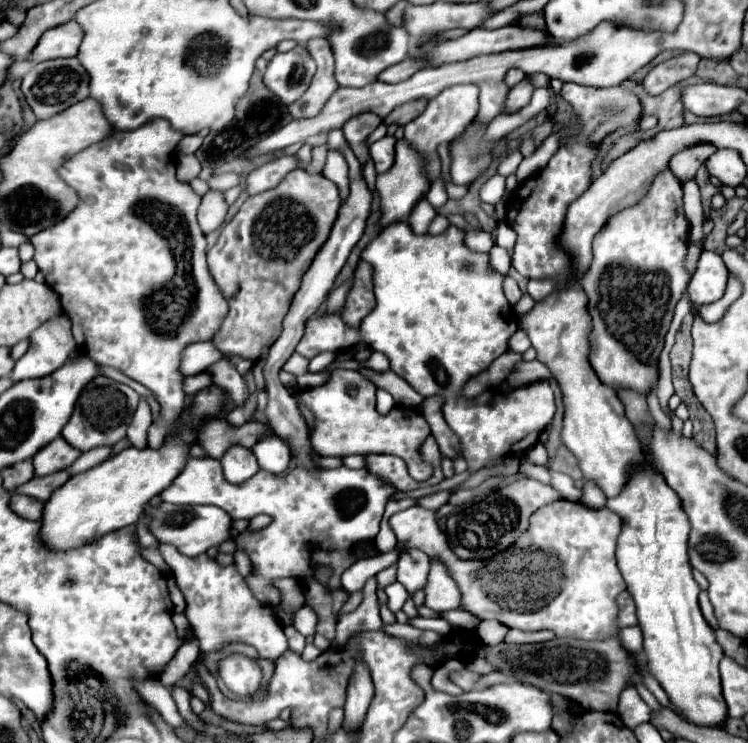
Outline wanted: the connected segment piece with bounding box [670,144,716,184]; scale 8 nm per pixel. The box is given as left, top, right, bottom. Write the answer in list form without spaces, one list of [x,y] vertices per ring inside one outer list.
[[[696,144],[690,146],[682,152],[678,152],[672,160],[670,160],[670,172],[674,174],[674,178],[678,178],[678,182],[686,182],[686,178],[694,178],[698,168],[706,162],[706,158],[710,154],[714,154],[716,148],[710,144]]]

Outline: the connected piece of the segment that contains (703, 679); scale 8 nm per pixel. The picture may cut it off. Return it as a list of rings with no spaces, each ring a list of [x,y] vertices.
[[[650,466],[636,468],[634,476],[628,480],[620,496],[606,500],[606,508],[620,514],[624,520],[622,534],[618,538],[616,560],[618,568],[628,584],[628,592],[632,594],[638,610],[638,620],[644,632],[644,652],[648,656],[648,670],[666,690],[674,706],[682,712],[682,716],[698,726],[718,726],[726,718],[726,704],[722,698],[720,688],[720,674],[718,664],[724,656],[720,644],[716,642],[714,630],[704,620],[698,594],[700,586],[692,576],[692,568],[688,562],[688,534],[690,534],[690,520],[682,510],[678,494],[658,476]]]

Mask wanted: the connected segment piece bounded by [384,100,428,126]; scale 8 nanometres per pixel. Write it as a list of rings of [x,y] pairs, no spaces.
[[[414,100],[414,102],[402,104],[402,106],[398,106],[394,112],[390,112],[390,114],[384,118],[384,124],[404,126],[406,122],[418,118],[418,114],[422,114],[422,110],[426,108],[426,104],[428,104],[428,100]]]

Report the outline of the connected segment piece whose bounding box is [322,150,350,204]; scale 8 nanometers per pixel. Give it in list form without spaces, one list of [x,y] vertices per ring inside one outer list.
[[[330,150],[322,174],[338,186],[340,198],[342,198],[342,204],[344,204],[346,198],[348,198],[348,184],[350,184],[350,180],[348,180],[348,164],[346,164],[344,156],[340,152]]]

